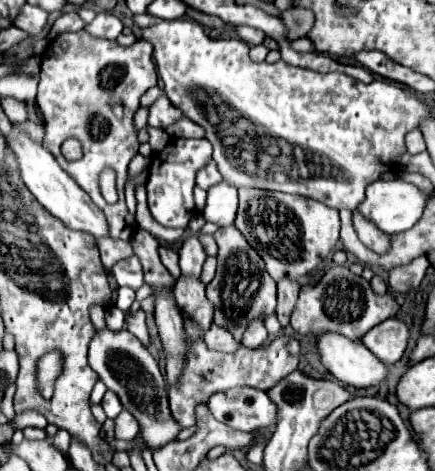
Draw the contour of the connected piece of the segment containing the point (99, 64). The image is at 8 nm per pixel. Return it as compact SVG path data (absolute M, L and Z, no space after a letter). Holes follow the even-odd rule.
M68 32L54 38L40 60L40 84L36 104L44 116L46 150L58 160L58 164L78 182L78 186L98 204L110 224L110 236L130 240L136 224L124 204L124 182L128 178L128 162L138 154L138 138L134 128L134 114L140 108L142 94L156 86L156 68L152 60L152 48L146 40L136 40L124 48L114 40L96 38L86 32ZM66 138L82 142L84 156L76 162L68 162L60 146ZM104 168L116 172L118 202L106 204L100 194L100 174Z

